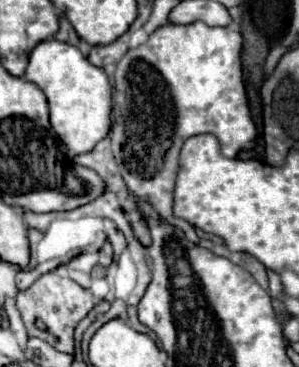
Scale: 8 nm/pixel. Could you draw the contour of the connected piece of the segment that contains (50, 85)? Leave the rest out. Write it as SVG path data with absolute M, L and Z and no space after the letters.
M57 39L41 41L29 57L25 79L35 83L49 101L51 127L67 147L67 155L89 153L111 127L111 83L101 67L89 63L81 51Z

